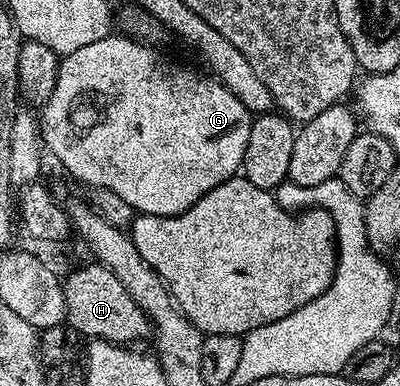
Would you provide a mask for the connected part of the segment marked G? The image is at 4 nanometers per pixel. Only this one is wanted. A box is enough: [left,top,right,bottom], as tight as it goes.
[40,33,252,215]

